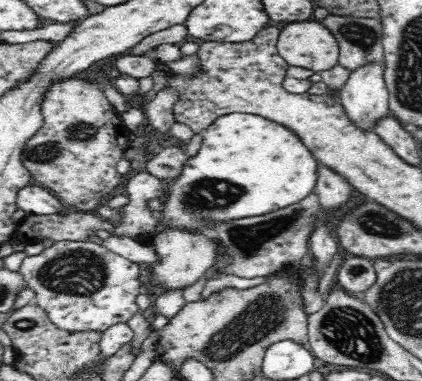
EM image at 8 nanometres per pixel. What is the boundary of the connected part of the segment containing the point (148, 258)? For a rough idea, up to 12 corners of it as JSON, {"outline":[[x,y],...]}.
{"outline":[[111,235],[100,240],[110,252],[152,266],[160,260],[154,245]]}

